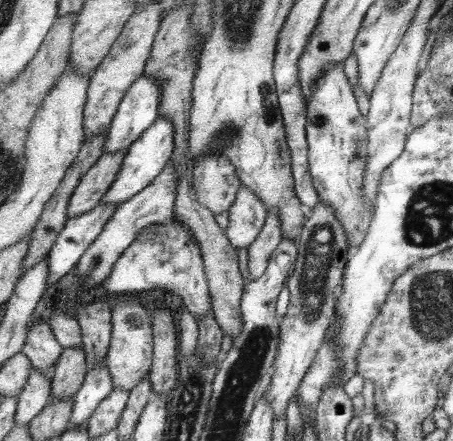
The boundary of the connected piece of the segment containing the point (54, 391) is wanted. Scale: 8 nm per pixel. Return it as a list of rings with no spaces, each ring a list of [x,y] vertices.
[[[82,347],[63,351],[64,353],[53,366],[54,373],[50,378],[51,397],[54,398],[72,397],[80,389],[88,373],[85,350]]]

